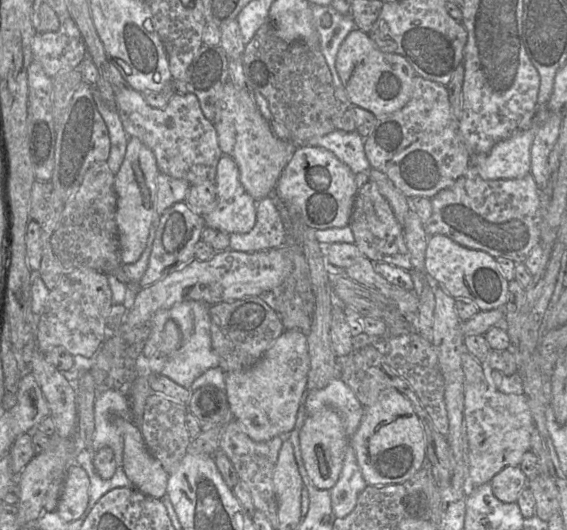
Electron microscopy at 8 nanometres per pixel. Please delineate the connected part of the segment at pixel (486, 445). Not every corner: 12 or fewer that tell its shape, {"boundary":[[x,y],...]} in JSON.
{"boundary":[[462,354],[467,486],[530,451],[524,394]]}

